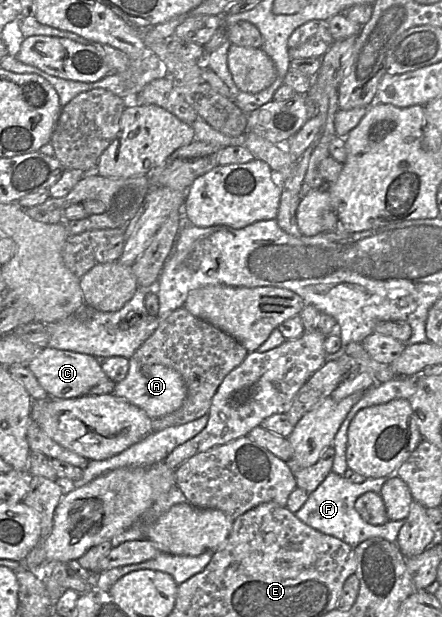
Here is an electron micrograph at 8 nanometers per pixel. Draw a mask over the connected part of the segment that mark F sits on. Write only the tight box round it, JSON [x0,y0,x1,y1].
[294,471,405,548]

